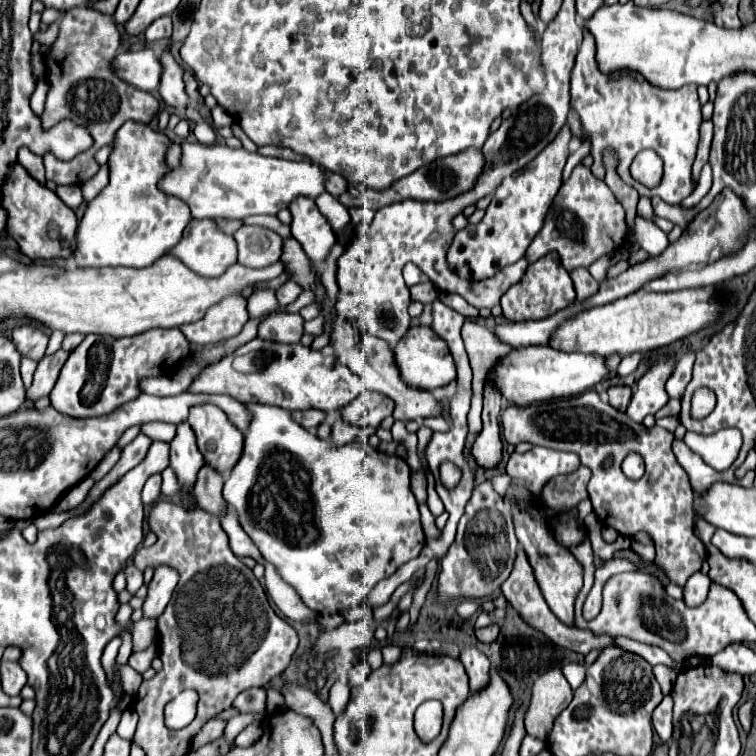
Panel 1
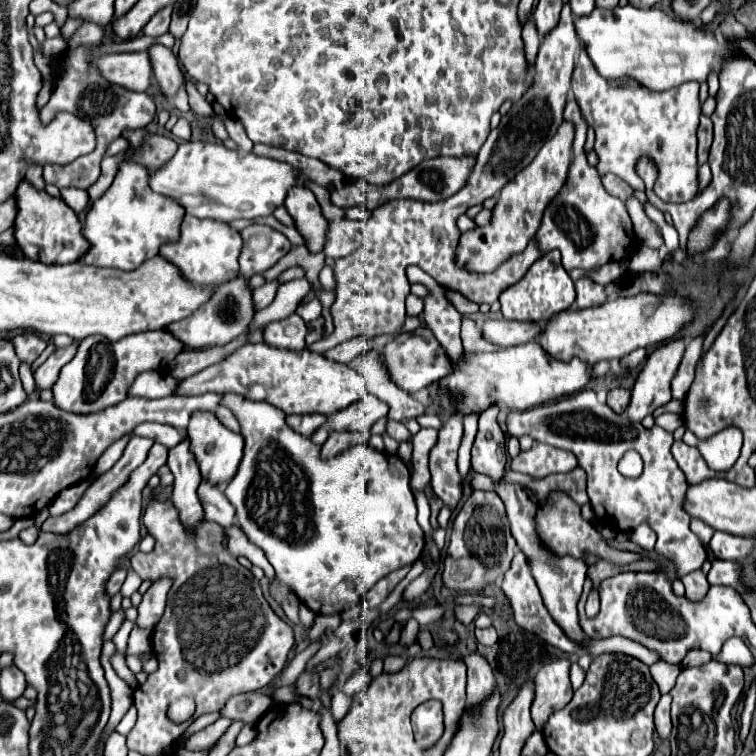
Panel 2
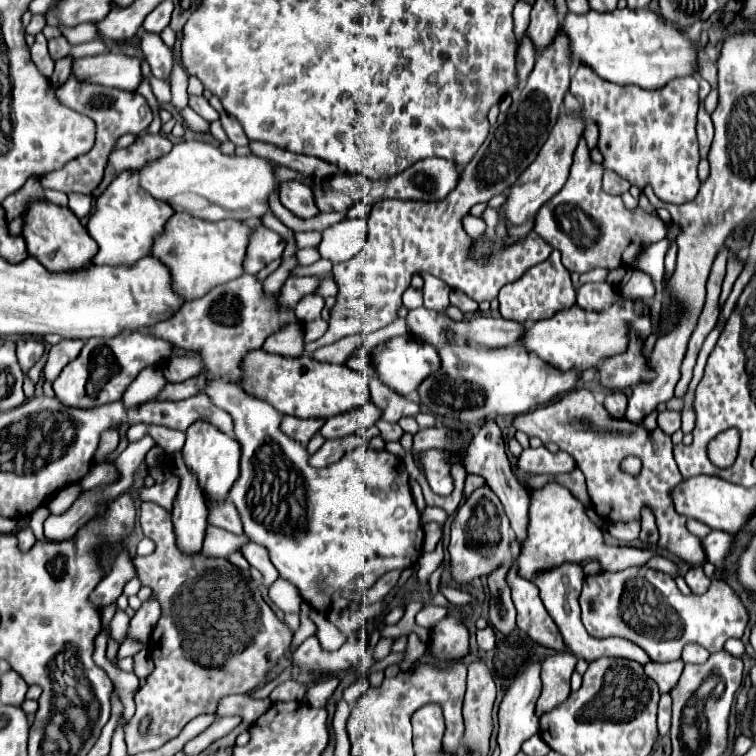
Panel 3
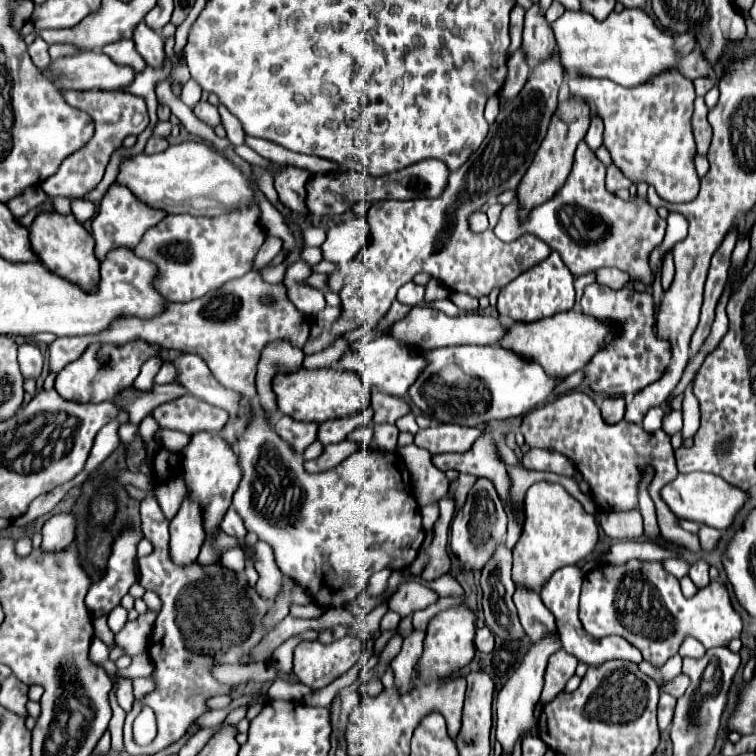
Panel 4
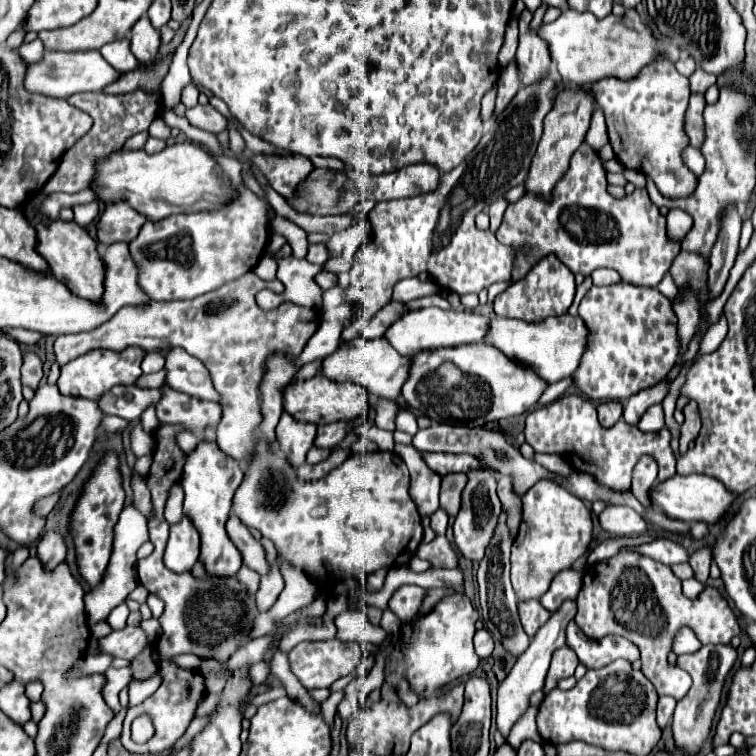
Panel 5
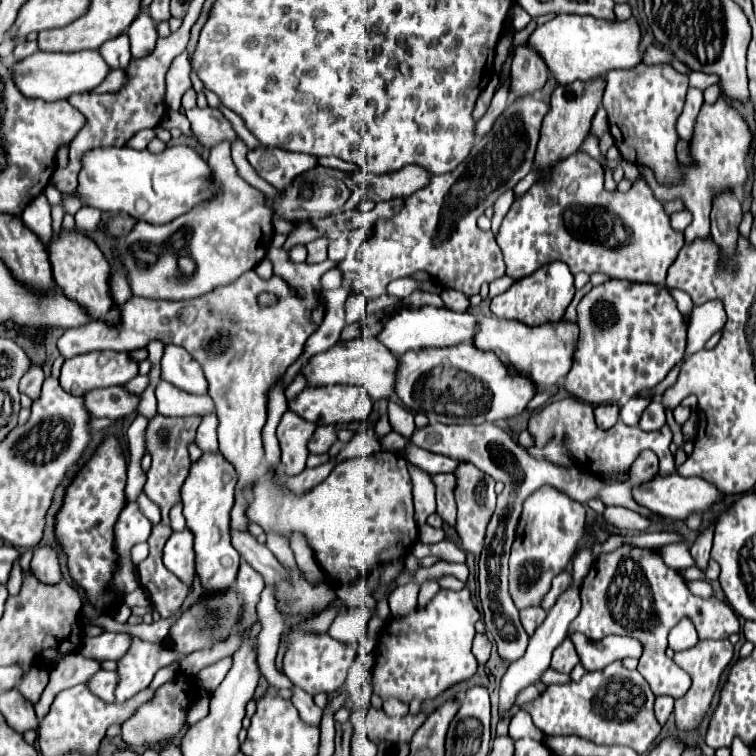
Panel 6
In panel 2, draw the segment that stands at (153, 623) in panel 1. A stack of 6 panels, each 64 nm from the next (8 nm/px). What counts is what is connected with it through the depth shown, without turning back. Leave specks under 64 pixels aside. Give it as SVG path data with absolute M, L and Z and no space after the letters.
M134 626L128 639L128 647L125 656L141 655L152 649L151 632Z

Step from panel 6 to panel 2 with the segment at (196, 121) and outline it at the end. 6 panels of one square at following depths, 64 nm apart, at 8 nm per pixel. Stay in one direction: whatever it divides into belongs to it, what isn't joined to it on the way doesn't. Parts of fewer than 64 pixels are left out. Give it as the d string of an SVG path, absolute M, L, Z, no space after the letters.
M188 80L186 92L188 92L188 96L190 96L190 108L192 108L192 112L196 112L196 114L200 114L200 116L214 116L212 106L208 104L208 100L206 100L202 94L196 92L192 80Z

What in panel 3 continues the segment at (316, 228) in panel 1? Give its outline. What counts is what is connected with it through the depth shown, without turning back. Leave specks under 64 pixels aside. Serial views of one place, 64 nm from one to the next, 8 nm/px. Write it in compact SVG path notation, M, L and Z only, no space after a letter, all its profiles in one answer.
M298 180L280 182L280 190L282 190L280 192L282 206L286 206L298 218L312 218L318 214L312 190L306 184L302 184Z

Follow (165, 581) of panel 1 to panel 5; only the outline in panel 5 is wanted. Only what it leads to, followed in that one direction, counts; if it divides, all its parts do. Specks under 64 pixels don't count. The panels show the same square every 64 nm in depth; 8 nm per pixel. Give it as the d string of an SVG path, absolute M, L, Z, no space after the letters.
M126 626L122 630L112 630L108 636L98 640L98 654L110 654L112 658L134 658L144 646L148 646L146 634L140 626Z

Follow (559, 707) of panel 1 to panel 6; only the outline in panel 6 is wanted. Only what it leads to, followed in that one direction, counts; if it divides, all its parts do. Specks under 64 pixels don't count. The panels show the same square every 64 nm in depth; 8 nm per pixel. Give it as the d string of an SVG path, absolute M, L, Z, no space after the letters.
M566 638L552 654L552 668L558 672L570 672L578 664L578 654L574 650L574 644L570 638Z

